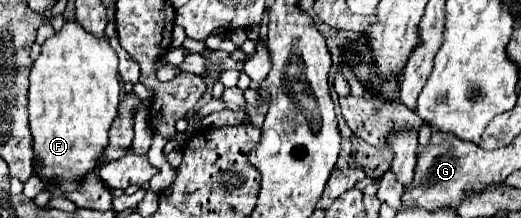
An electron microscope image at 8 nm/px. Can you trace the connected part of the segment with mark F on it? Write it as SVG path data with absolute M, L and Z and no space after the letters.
M75 19L65 21L61 31L43 43L41 55L33 63L29 85L29 125L33 135L35 173L55 183L61 191L75 191L81 179L97 167L97 157L107 145L107 131L117 117L121 83L117 73L117 53L107 39L87 33Z

